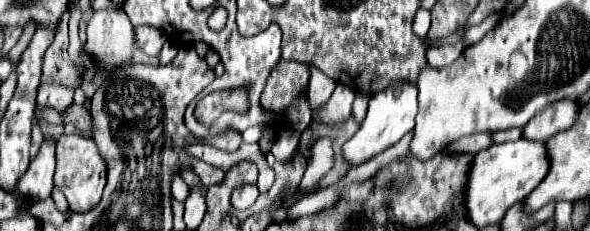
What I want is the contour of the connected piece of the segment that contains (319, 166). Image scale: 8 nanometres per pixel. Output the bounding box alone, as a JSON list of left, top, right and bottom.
[300,139,334,191]

